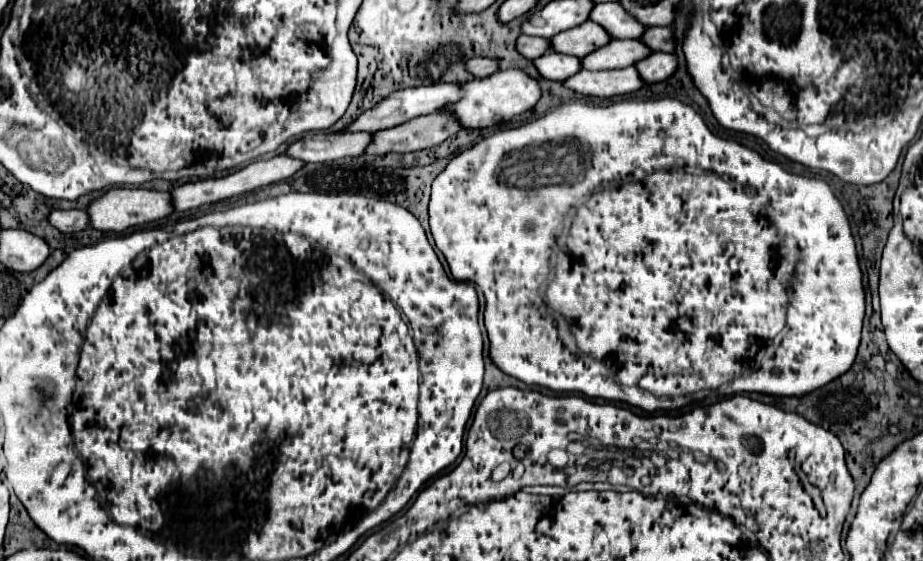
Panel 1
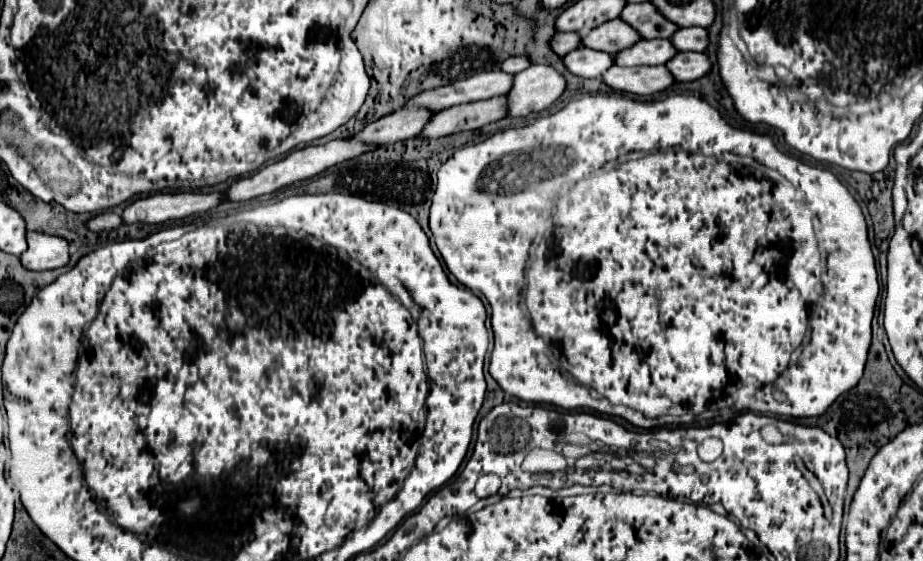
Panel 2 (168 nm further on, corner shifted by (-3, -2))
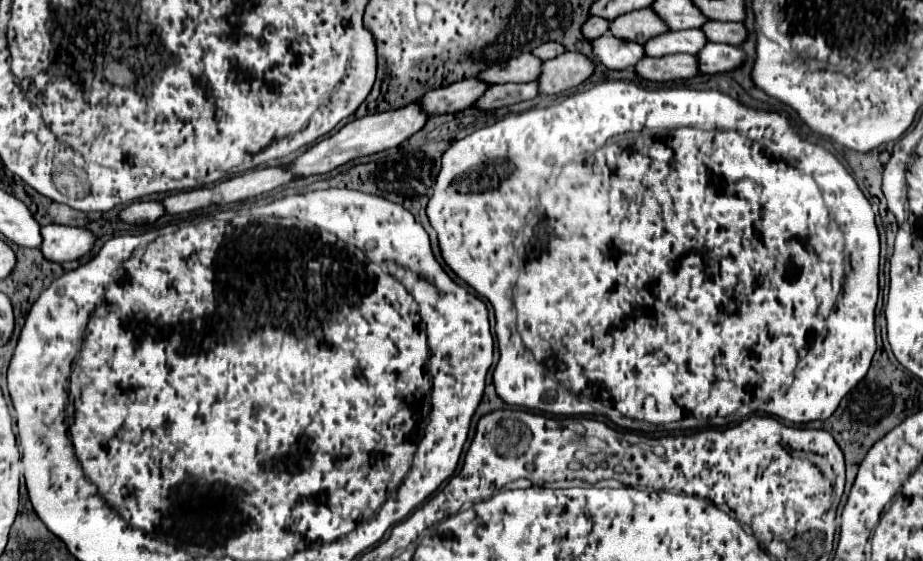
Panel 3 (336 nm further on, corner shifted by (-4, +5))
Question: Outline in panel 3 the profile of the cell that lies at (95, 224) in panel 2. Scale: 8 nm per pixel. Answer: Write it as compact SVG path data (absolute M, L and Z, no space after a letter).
M142 201L142 203L132 203L130 207L126 207L120 213L120 219L126 223L154 223L162 215L166 215L166 209L162 203L158 203L158 201L144 203Z

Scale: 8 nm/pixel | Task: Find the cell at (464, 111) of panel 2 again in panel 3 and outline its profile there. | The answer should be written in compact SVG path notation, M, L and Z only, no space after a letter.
M504 83L504 85L492 85L476 103L478 109L498 109L498 107L510 107L520 101L534 99L538 95L538 83Z

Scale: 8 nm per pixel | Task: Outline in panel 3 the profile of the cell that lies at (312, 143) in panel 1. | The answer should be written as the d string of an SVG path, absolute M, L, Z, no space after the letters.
M470 77L452 85L446 85L436 91L428 91L420 103L430 115L442 115L442 113L456 113L462 111L478 101L482 93L486 93L490 85L486 81L478 81L478 77Z

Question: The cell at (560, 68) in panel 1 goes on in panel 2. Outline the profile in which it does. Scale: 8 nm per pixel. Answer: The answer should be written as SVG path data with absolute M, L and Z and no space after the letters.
M581 46L569 52L567 56L563 56L563 64L575 76L599 78L607 68L613 66L613 56Z

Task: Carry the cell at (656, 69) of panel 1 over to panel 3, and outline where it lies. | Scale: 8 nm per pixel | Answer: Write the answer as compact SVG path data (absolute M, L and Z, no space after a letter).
M708 43L700 53L700 71L702 73L728 73L738 69L746 59L746 53L734 45Z

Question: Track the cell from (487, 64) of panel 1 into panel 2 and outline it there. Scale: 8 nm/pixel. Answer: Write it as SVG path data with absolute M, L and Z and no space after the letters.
M523 56L507 58L507 60L503 60L503 64L499 64L499 70L501 72L509 72L509 74L517 74L517 72L521 72L525 68L529 68L529 60L523 58Z

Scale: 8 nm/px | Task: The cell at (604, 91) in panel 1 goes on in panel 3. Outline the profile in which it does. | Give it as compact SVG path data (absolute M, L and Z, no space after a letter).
M666 55L666 57L644 57L634 71L648 79L648 81L674 81L674 79L690 79L696 77L698 71L698 59L696 55Z

